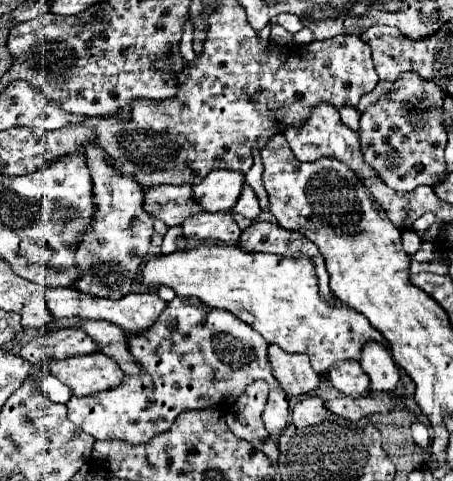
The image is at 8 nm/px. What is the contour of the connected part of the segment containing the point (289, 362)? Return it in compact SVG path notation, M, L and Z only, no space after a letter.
M269 345L269 361L275 379L287 395L305 395L319 387L321 375L313 371L307 355L291 355L277 345Z

